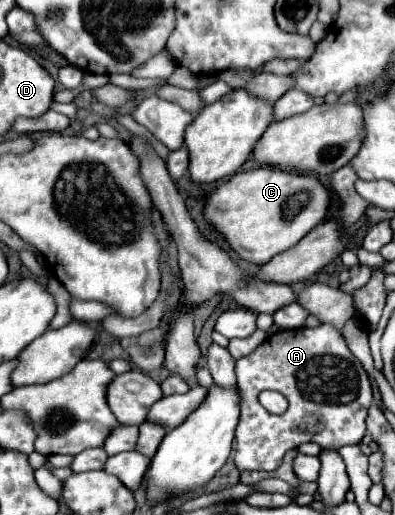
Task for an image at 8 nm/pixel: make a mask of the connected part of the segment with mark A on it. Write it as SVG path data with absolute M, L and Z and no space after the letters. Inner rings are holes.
M333 325L277 331L251 355L239 359L235 373L241 391L241 421L235 437L235 465L239 471L275 471L289 449L309 441L323 449L361 443L367 409L373 401L371 383ZM267 389L287 397L289 409L283 415L265 413L265 407L259 405L259 393Z

